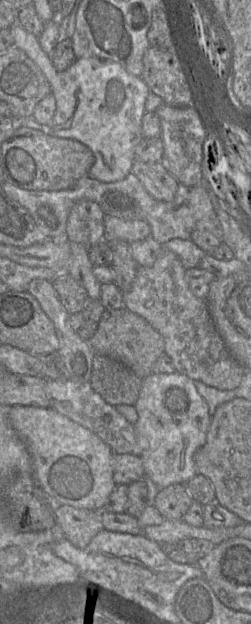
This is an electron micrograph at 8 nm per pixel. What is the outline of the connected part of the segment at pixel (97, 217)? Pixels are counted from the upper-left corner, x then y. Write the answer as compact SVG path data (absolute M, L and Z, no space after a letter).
M91 200L76 202L67 220L67 239L87 247L99 243L104 237L104 216L96 202Z

